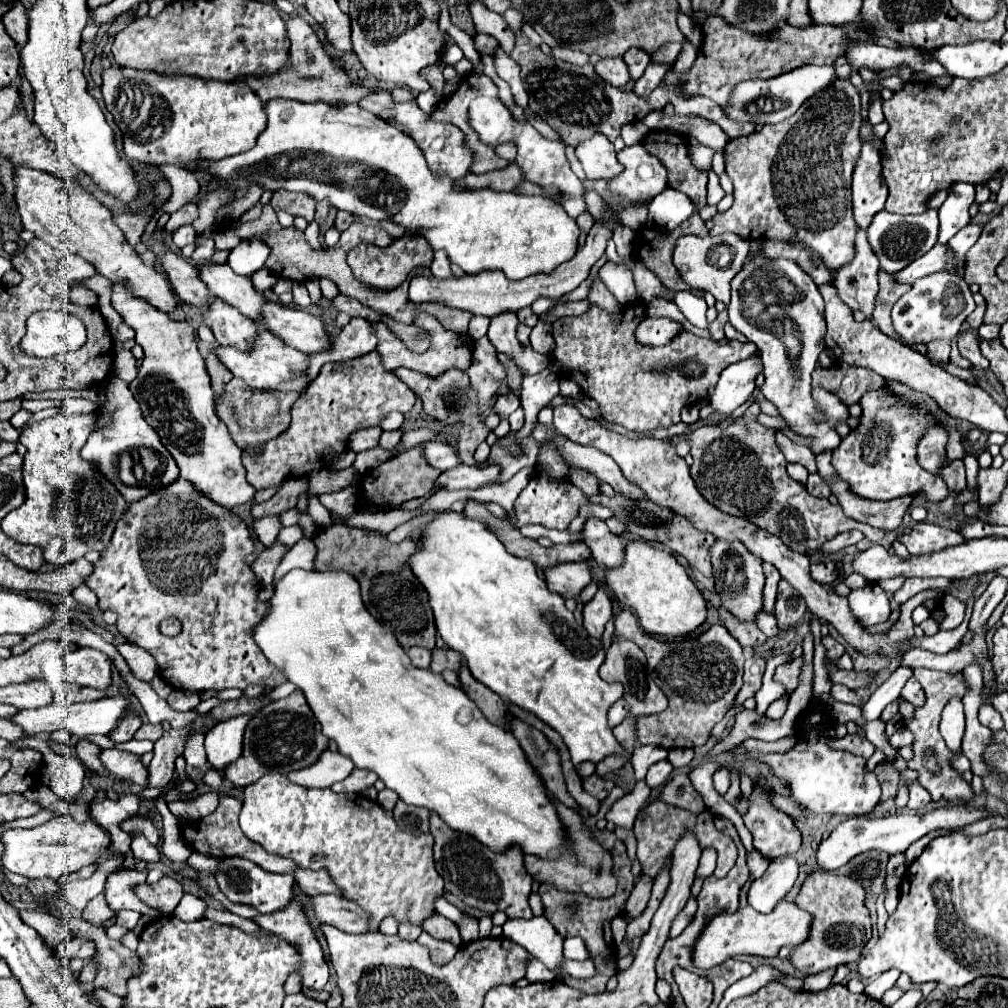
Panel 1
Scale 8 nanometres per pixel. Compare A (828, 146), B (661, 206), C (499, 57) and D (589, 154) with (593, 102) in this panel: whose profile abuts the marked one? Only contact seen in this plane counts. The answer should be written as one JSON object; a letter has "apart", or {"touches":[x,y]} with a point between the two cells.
{"A":{"touches":[741,135]},"B":"apart","C":{"touches":[520,78]},"D":{"touches":[593,135]}}

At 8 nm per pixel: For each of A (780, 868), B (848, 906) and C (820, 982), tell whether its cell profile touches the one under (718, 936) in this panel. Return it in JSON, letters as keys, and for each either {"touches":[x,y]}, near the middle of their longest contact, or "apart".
{"A":{"touches":[764,912]},"B":{"touches":[811,922]},"C":"apart"}

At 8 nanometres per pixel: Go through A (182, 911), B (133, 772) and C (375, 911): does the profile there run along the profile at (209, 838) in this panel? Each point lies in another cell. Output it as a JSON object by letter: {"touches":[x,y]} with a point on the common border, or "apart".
{"A":"apart","B":"apart","C":{"touches":[258,842]}}

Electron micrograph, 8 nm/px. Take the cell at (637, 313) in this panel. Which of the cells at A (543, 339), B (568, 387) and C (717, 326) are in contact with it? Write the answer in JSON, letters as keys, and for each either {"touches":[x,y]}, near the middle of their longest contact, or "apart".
{"A":{"touches":[553,338]},"B":{"touches":[573,380]},"C":{"touches":[717,340]}}

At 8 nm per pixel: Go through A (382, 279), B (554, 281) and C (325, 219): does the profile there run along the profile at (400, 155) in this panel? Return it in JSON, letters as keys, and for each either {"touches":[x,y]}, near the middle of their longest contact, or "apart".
{"A":{"touches":[423,238]},"B":{"touches":[526,276]},"C":{"touches":[329,204]}}

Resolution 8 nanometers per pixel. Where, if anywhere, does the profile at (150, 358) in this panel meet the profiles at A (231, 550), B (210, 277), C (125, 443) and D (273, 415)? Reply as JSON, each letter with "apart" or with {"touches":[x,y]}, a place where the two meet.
{"A":{"touches":[204,494]},"B":"apart","C":{"touches":[154,429]},"D":{"touches":[226,427]}}

